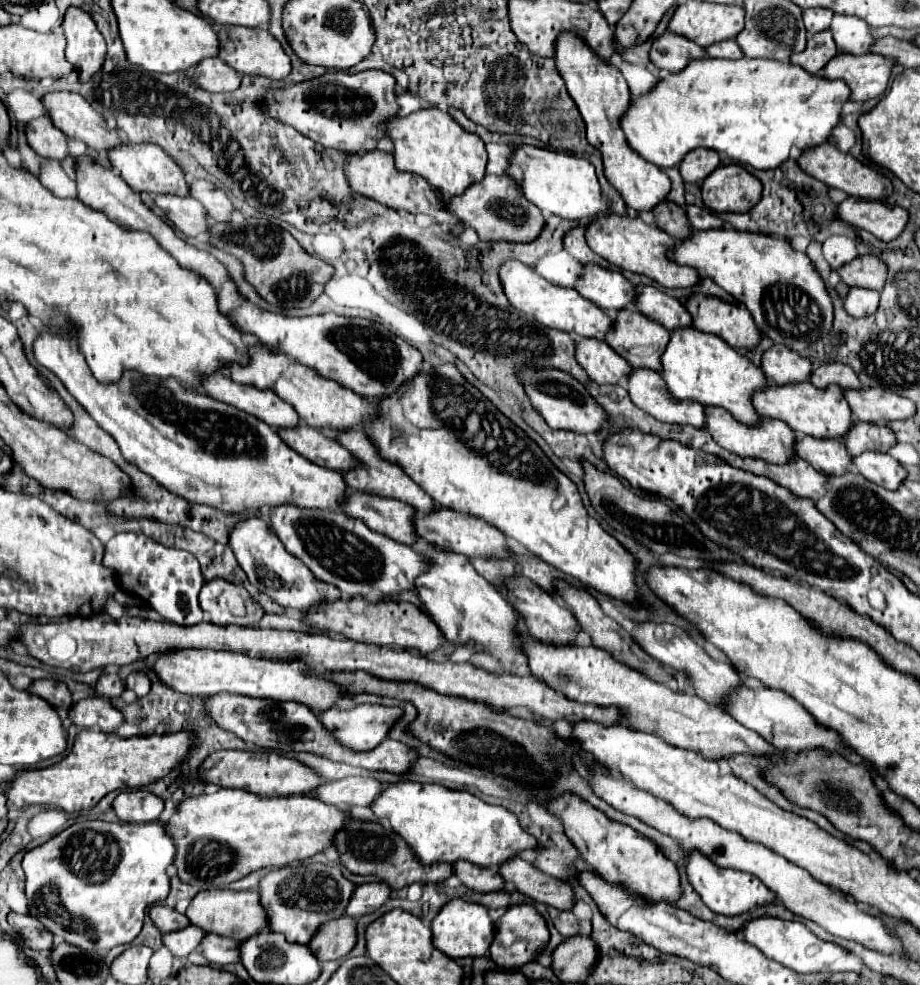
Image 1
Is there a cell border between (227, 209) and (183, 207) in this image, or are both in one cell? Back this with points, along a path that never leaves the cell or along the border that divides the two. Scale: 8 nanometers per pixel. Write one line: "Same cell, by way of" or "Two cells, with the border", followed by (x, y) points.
Two cells, with the border (190, 195), (193, 198), (195, 198), (195, 200), (201, 202), (201, 204), (205, 207), (205, 210), (208, 214), (208, 219), (211, 222)

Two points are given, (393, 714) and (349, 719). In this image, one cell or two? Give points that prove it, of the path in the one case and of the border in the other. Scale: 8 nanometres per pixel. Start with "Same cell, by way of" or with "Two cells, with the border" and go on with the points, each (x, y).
Same cell, by way of (371, 712)

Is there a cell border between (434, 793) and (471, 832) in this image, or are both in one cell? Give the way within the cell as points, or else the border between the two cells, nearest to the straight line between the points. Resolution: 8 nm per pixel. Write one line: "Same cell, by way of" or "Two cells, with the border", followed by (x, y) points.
Same cell, by way of (449, 820)

